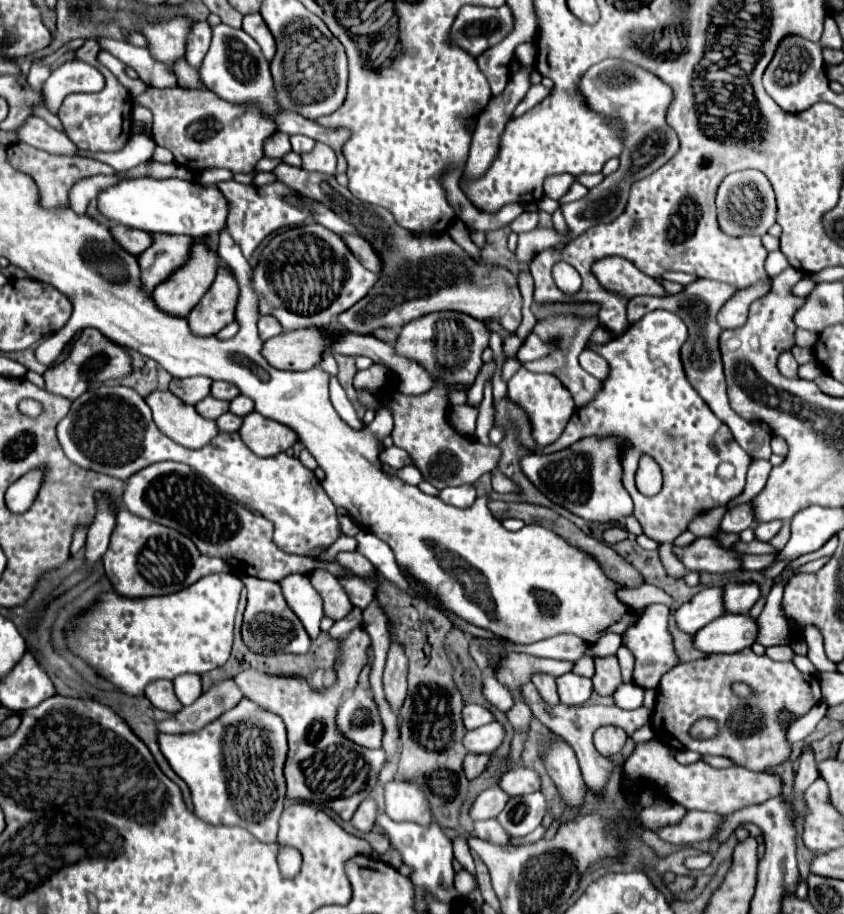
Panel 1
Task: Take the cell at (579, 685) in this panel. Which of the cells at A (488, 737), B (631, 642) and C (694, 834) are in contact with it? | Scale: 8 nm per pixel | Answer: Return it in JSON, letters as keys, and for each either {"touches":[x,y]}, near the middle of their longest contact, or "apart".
{"A":"apart","B":"apart","C":"apart"}

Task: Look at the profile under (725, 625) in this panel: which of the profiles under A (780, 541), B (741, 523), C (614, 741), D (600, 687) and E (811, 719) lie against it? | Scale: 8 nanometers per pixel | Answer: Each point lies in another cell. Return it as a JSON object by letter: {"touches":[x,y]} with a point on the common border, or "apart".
{"A":"apart","B":"apart","C":"apart","D":"apart","E":"apart"}

